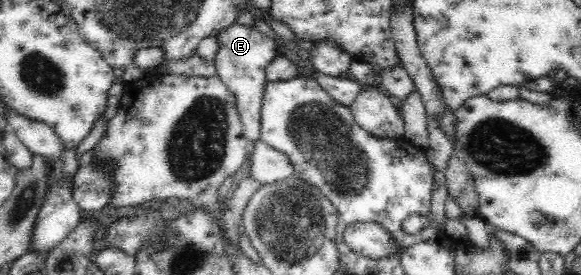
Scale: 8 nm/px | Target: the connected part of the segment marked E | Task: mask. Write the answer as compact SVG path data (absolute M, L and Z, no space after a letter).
M233 20L227 28L221 28L216 35L218 52L214 56L213 65L218 77L227 85L229 92L236 100L236 109L244 126L248 140L259 140L261 106L267 84L266 68L278 54L276 44L257 27L243 25Z

